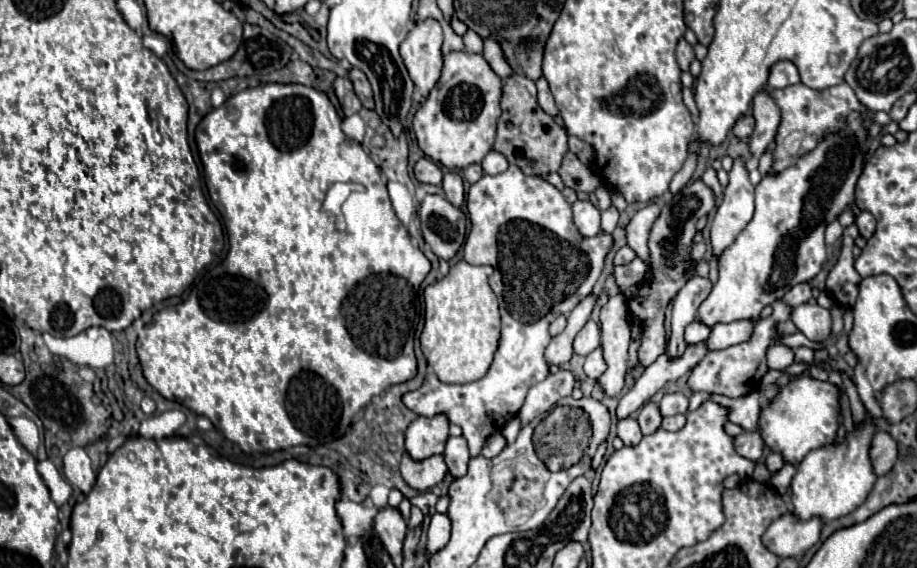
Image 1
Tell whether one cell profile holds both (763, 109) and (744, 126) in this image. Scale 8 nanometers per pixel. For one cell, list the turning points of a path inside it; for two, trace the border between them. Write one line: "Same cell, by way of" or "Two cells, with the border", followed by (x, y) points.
Two cells, with the border (748, 140), (751, 137), (751, 134), (754, 132), (755, 127), (755, 119), (752, 112), (750, 111)

